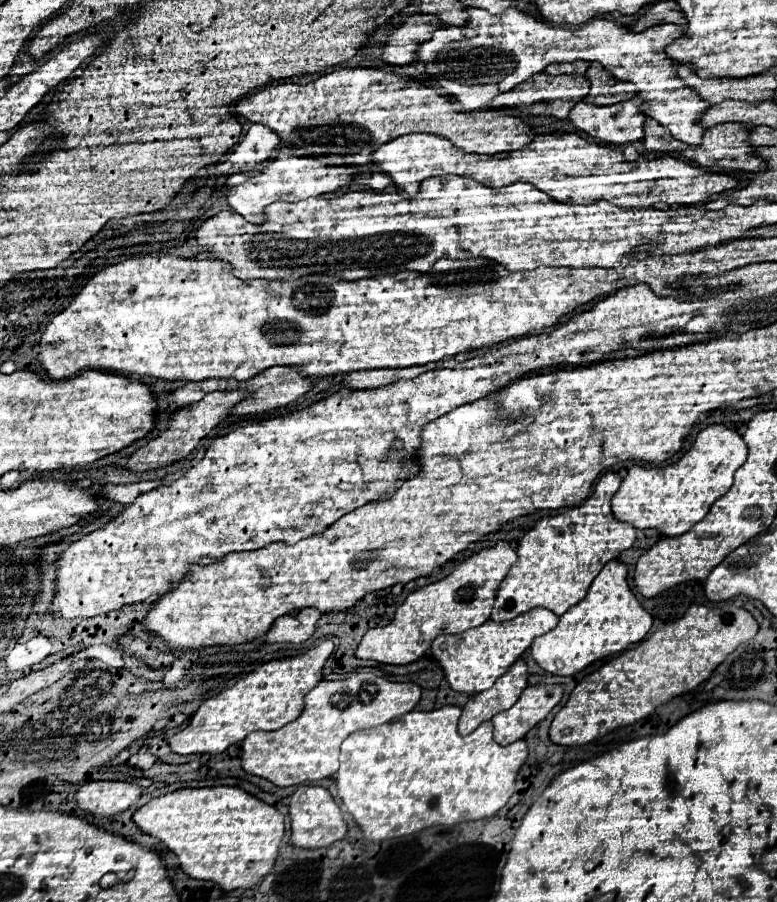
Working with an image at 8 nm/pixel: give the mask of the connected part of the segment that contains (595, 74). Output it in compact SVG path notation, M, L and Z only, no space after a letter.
M596 61L590 63L590 67L585 76L591 84L589 93L591 96L583 98L583 102L589 102L589 104L597 104L597 106L617 104L617 102L621 102L621 100L631 98L631 94L626 93L635 94L638 91L636 86L631 82L615 80L615 78L613 78L613 76L611 76L611 74Z

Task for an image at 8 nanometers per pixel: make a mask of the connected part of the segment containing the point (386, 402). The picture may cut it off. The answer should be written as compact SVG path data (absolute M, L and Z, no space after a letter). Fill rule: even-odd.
M443 368L373 390L343 388L309 408L263 422L251 422L249 426L239 426L233 432L215 438L205 456L177 480L137 496L137 500L125 506L119 516L73 542L57 558L55 596L47 614L53 618L99 616L119 610L125 604L145 602L151 596L167 592L173 582L179 582L185 576L193 562L211 564L229 552L257 550L279 540L295 544L311 534L323 532L343 514L377 500L383 494L391 494L401 486L407 474L415 470L413 452L421 444L419 430L423 424L511 384L517 376L519 374L507 374L495 380L453 382L453 378L447 376L447 368ZM395 438L403 440L405 452L391 450Z

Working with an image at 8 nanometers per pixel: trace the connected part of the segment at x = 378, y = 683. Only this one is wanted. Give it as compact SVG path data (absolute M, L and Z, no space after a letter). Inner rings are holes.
M369 672L353 674L345 680L321 680L307 696L305 696L305 710L301 716L283 728L275 732L251 732L243 740L243 770L255 776L261 776L275 786L295 786L305 780L321 780L329 778L333 772L339 770L339 746L343 740L357 732L357 730L367 730L379 724L385 724L389 720L399 718L401 714L407 714L415 708L415 704L421 698L421 688L413 682L389 682L385 678L379 678Z

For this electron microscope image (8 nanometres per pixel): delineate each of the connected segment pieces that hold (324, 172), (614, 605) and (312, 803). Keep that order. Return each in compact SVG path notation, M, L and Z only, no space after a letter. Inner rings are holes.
M276 158L263 171L239 172L227 176L223 192L229 200L229 206L239 212L249 222L263 222L263 208L271 202L297 202L311 196L321 196L325 192L335 192L343 186L349 186L355 170L349 166L323 166L315 164L311 158Z
M611 560L597 574L587 596L575 608L569 608L551 632L533 640L531 654L545 672L557 676L571 676L599 658L619 654L629 644L641 642L649 630L651 614L639 604L639 600L631 592L627 582L627 566L619 560Z
M299 786L289 798L289 816L291 816L291 844L299 848L323 848L345 836L347 824L341 816L339 806L335 804L331 792L321 786Z

